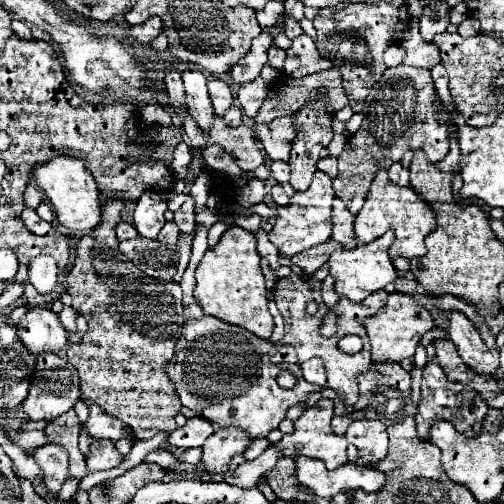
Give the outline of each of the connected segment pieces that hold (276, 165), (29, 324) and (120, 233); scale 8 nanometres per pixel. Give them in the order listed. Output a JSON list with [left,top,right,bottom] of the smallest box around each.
[[270,161,290,184],[18,307,68,355],[116,223,138,241]]

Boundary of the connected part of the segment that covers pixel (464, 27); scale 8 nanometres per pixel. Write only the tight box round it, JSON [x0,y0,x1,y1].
[457,16,480,39]

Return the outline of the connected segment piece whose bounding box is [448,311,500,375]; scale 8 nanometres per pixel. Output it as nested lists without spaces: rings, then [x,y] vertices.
[[[450,311],[448,315],[448,335],[456,345],[462,361],[478,375],[492,375],[498,367],[498,349],[488,349],[480,339],[476,327],[458,311]]]

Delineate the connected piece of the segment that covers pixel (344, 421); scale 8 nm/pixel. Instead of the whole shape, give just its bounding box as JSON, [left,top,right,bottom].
[332,415,354,435]

